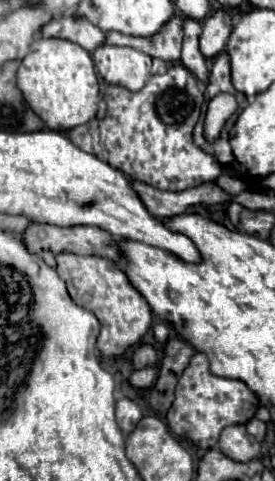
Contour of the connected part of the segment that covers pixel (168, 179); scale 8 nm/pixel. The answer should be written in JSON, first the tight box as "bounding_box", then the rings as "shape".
{"bounding_box":[68,65,220,191],"shape":[[[172,65],[164,75],[152,75],[140,91],[130,91],[122,85],[108,85],[104,91],[104,101],[108,105],[104,119],[96,117],[68,131],[70,141],[76,147],[82,147],[82,151],[98,155],[98,159],[114,165],[132,181],[142,181],[164,191],[184,191],[206,181],[216,181],[220,177],[220,163],[214,159],[214,155],[202,151],[192,139],[204,97],[198,87],[198,79],[184,65]]]}

